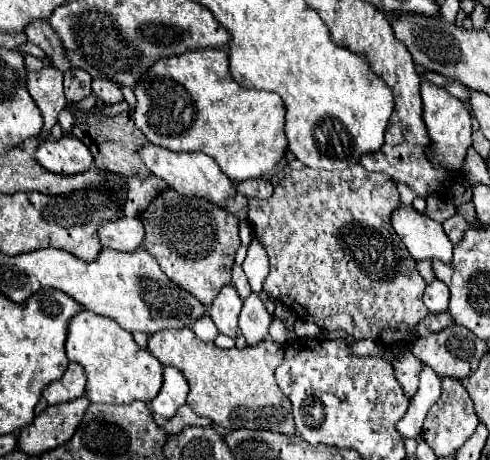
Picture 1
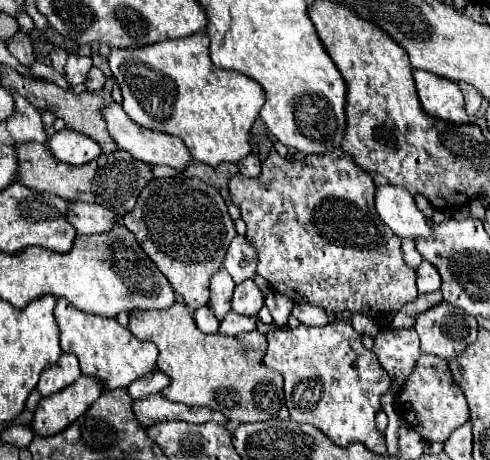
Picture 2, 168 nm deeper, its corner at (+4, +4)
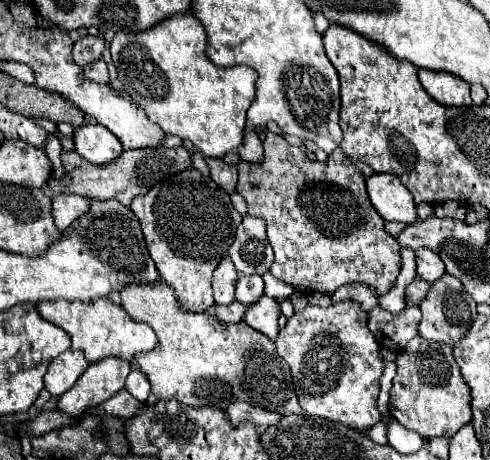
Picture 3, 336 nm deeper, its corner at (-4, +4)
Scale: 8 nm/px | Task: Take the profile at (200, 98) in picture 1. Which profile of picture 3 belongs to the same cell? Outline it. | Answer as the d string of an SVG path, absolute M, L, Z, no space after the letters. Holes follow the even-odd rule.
M190 10L186 14L168 16L144 32L120 32L112 38L108 48L118 68L118 78L122 80L124 90L166 134L176 134L182 140L192 142L204 156L222 158L228 152L236 152L244 138L246 110L254 100L256 72L248 66L216 68L204 56L204 28L200 28L200 22L192 16Z

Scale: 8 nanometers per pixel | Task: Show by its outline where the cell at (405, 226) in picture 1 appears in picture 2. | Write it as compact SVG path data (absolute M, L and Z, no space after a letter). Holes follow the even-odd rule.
M378 186L376 212L398 238L432 238L432 220L416 206L412 194L396 186Z

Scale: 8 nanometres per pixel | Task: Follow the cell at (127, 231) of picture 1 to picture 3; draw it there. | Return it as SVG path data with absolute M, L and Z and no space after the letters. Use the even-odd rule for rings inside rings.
M52 194L52 218L60 230L66 230L72 220L88 212L88 198L76 194Z

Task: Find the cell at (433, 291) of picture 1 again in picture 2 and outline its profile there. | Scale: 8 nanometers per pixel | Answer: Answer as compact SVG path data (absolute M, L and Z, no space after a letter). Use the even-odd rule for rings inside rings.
M422 262L422 266L416 270L416 276L418 276L416 286L420 294L432 294L440 290L440 274L430 262Z

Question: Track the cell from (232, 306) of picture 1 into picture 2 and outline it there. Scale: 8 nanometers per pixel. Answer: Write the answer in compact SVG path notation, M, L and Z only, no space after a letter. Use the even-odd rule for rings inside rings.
M220 268L210 280L210 308L214 310L218 320L224 320L224 316L230 312L230 300L232 300L234 286L236 284L230 280L224 268Z

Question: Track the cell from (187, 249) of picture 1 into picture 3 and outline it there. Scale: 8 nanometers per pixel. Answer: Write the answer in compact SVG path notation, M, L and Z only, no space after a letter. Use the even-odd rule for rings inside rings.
M190 168L182 174L158 182L146 194L136 196L130 208L140 220L150 258L154 260L162 280L174 288L180 308L184 308L186 312L206 312L214 304L210 288L212 272L216 270L216 264L220 264L220 260L226 256L232 244L232 236L236 234L236 224L240 224L242 220L238 210L230 204L230 196L212 178L204 178L198 170Z

